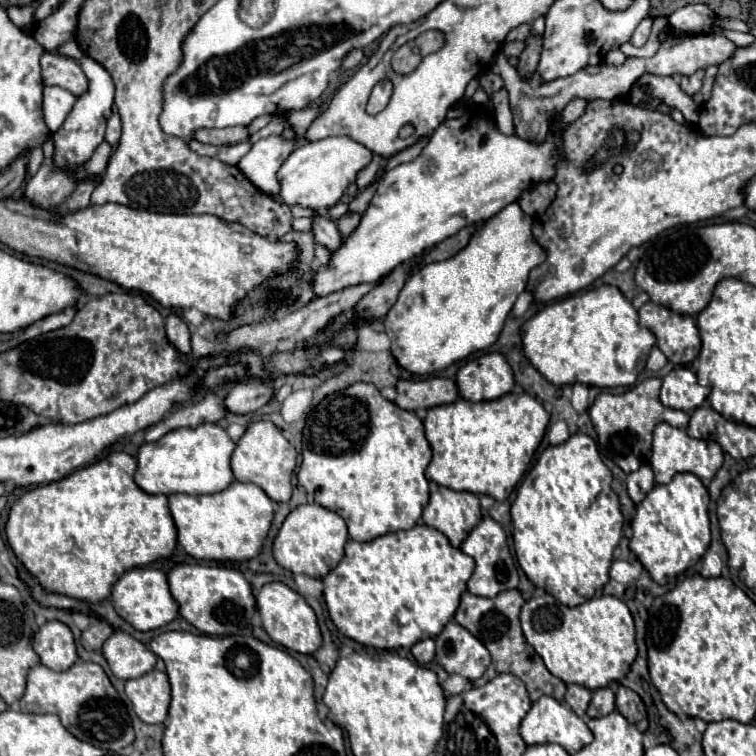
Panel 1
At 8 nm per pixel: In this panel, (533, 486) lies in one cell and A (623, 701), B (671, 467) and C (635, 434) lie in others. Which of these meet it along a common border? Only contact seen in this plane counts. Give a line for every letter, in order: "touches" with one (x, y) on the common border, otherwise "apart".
A: apart
B: apart
C: touches (597, 447)

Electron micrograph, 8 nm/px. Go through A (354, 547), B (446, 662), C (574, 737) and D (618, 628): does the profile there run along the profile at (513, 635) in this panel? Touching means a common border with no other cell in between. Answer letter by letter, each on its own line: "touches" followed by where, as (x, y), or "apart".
A: touches (458, 604)
B: touches (472, 634)
C: touches (548, 696)
D: touches (534, 648)

